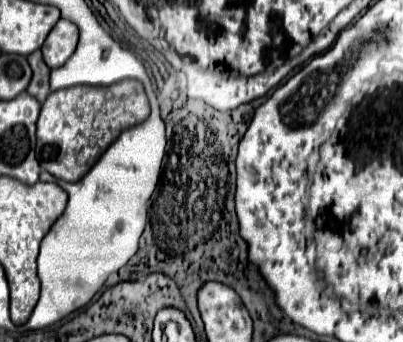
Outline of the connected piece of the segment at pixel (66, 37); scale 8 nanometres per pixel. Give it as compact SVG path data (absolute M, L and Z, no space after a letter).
M60 19L42 45L46 65L50 69L64 65L76 51L76 43L78 43L78 27L72 21Z

